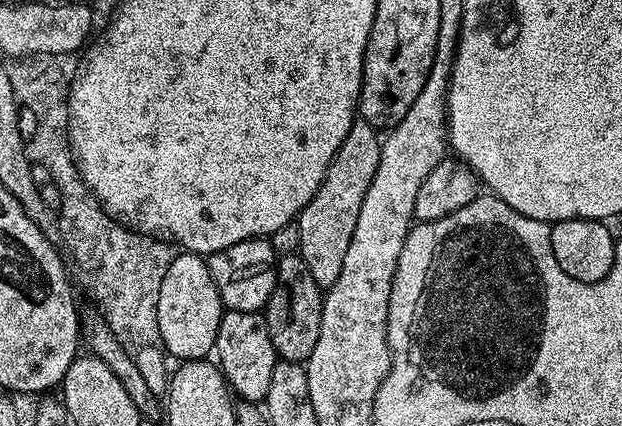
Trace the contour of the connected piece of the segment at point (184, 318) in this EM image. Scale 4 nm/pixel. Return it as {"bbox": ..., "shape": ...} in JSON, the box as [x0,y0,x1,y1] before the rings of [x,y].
{"bbox":[157,253,224,360],"shape":[[[176,253],[173,264],[169,264],[169,272],[165,272],[165,280],[161,280],[161,296],[157,296],[158,341],[161,343],[162,349],[172,359],[175,357],[175,360],[206,359],[214,351],[217,328],[221,324],[224,313],[223,301],[217,292],[217,284],[213,284],[213,276],[209,276],[206,261],[198,254]]]}

